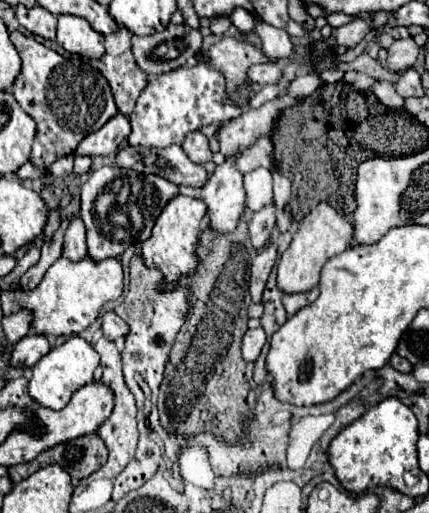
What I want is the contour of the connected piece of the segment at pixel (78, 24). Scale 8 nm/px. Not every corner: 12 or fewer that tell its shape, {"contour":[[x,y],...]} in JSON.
{"contour":[[59,16],[57,44],[101,58],[103,34],[81,16]]}

